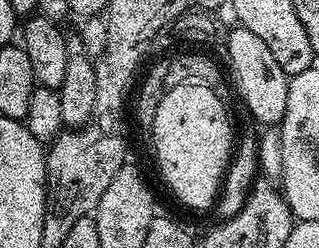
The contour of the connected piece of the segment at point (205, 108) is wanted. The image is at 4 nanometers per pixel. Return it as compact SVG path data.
M187 83L168 89L162 95L159 108L155 111L151 135L153 135L153 152L157 155L157 168L165 179L167 187L173 191L177 200L182 200L189 208L214 207L222 181L230 165L231 153L235 148L235 133L229 125L229 112L218 93L201 83Z

